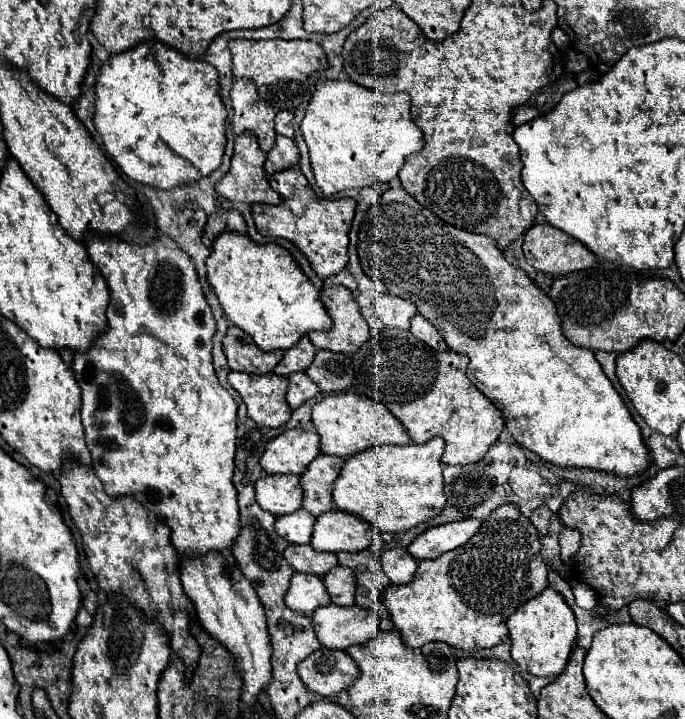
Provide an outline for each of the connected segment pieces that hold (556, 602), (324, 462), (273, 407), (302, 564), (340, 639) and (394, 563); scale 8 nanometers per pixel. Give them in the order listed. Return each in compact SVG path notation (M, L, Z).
M544 588L540 596L528 600L510 620L506 622L512 640L512 660L534 676L556 678L568 662L568 656L576 642L576 616L570 606L566 606L564 596L560 596L554 588Z
M318 454L300 478L304 490L304 508L312 516L320 516L332 508L332 484L340 474L344 458Z
M230 372L230 384L240 392L242 400L248 406L248 414L254 422L280 428L290 420L290 406L286 404L288 378L270 374L246 374L246 372Z
M310 544L306 546L288 546L284 552L288 564L296 572L306 572L306 574L318 574L324 576L328 574L336 564L338 558L336 554L330 552L316 552Z
M322 606L312 612L312 626L322 646L334 650L346 650L354 644L366 644L379 630L380 617L376 612L370 612L362 606Z
M394 548L382 554L382 568L392 584L408 584L414 578L418 562L406 548Z

